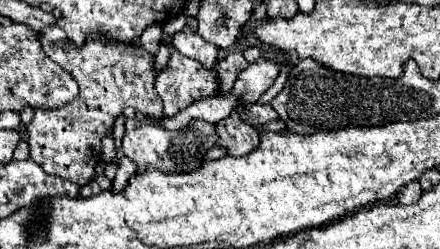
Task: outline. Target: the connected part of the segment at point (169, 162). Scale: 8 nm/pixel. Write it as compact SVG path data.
M125 120L125 136L123 136L123 154L129 156L133 162L137 162L139 170L137 172L145 172L149 164L153 164L155 168L163 170L163 172L189 172L189 170L197 170L203 162L203 156L217 146L217 132L215 132L215 124L209 124L205 120L191 120L185 128L181 130L165 130L161 126L155 126L147 120Z

